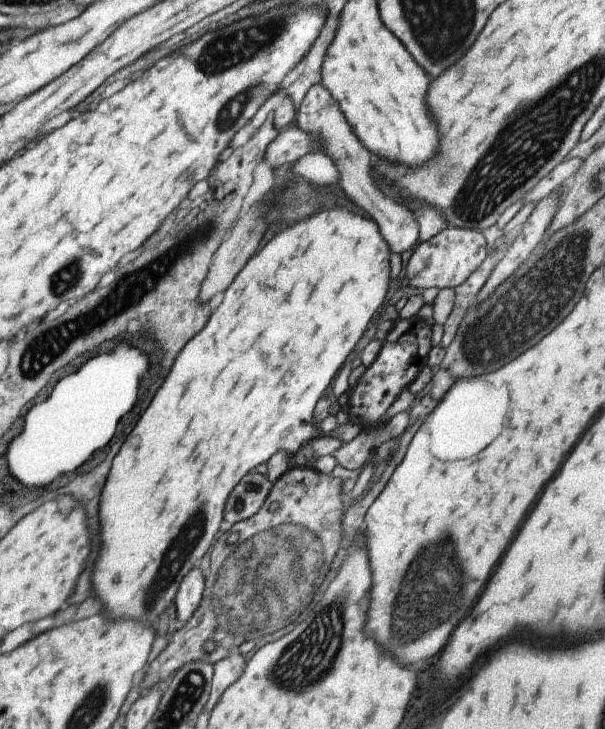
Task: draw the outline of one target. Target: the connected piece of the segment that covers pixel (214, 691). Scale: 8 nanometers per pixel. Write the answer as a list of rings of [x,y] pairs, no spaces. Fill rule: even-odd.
[[[233,651],[228,657],[219,660],[213,666],[211,693],[209,694],[209,701],[203,708],[204,711],[211,712],[213,710],[226,688],[232,686],[240,678],[245,669],[244,664],[246,664],[244,656],[238,654],[237,651]]]

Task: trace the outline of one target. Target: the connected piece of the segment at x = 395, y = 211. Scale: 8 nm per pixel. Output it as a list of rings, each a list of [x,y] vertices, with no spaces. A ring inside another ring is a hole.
[[[321,83],[314,85],[296,109],[294,123],[298,129],[313,135],[319,141],[322,147],[318,151],[332,158],[332,162],[340,170],[340,186],[344,186],[346,196],[354,204],[358,204],[362,210],[366,210],[370,218],[374,218],[374,222],[378,222],[380,234],[386,238],[386,244],[390,246],[390,250],[400,252],[404,257],[409,255],[410,250],[413,250],[420,242],[417,220],[412,218],[412,214],[404,206],[384,196],[374,186],[370,176],[370,152],[354,136],[350,123],[346,120],[338,102],[332,98],[330,91],[326,90]]]

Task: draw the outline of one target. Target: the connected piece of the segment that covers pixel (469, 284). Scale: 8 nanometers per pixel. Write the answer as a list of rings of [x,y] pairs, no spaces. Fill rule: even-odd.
[[[492,252],[483,260],[483,263],[455,290],[455,305],[442,326],[442,336],[439,342],[440,348],[447,349],[452,340],[454,340],[456,331],[466,316],[470,305],[474,304],[478,292],[484,286],[486,279],[490,276],[497,260],[500,258],[498,253]]]

